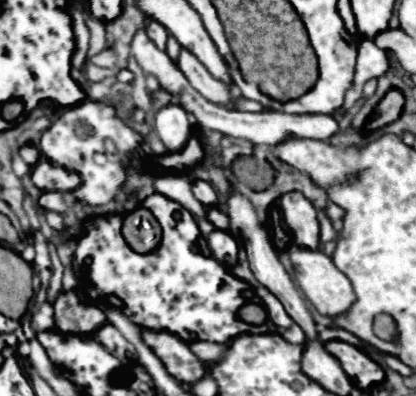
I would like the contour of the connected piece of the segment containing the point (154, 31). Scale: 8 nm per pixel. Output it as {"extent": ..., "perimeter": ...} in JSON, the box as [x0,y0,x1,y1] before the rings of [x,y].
{"extent":[146,20,168,50],"perimeter":[[[150,20],[146,24],[146,32],[148,32],[148,38],[160,48],[160,50],[166,50],[166,38],[168,38],[168,32],[162,24],[158,24],[156,20]]]}

